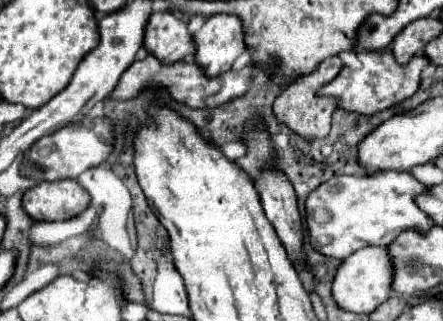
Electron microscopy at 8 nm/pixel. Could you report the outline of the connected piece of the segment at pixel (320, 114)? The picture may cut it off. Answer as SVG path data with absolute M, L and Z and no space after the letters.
M332 56L328 60L324 60L314 72L300 76L296 82L292 82L290 86L286 86L274 100L274 116L288 126L292 132L296 132L300 138L314 142L318 138L326 138L330 134L330 126L332 126L332 112L336 110L336 102L332 102L332 98L322 98L318 96L318 90L322 86L326 86L328 82L332 82L338 72L342 68L342 62L338 56Z

